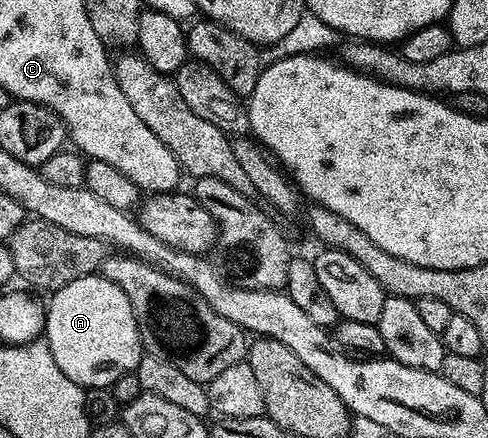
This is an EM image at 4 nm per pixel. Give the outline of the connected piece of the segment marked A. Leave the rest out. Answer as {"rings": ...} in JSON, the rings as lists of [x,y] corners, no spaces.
{"rings":[[[99,273],[88,274],[55,291],[51,298],[52,303],[46,306],[44,334],[58,368],[74,384],[111,388],[118,376],[135,371],[142,353],[140,333],[130,300],[118,284],[110,284]]]}

